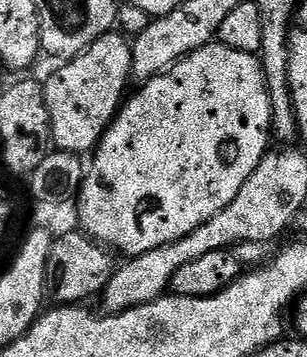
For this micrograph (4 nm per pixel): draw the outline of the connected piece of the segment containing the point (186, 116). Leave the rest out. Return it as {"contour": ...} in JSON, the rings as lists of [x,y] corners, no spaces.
{"contour":[[[211,44],[192,52],[181,62],[177,62],[169,70],[164,71],[163,74],[149,78],[137,88],[139,90],[135,94],[133,91],[123,101],[122,109],[110,123],[110,127],[106,129],[106,134],[99,140],[92,154],[94,163],[89,163],[86,179],[82,181],[82,191],[76,199],[79,222],[77,225],[80,227],[81,233],[94,239],[95,242],[102,243],[103,246],[119,255],[121,255],[120,253],[126,254],[122,256],[152,252],[152,248],[172,244],[176,240],[188,236],[188,232],[200,228],[200,224],[212,220],[212,216],[216,216],[216,212],[224,212],[224,208],[228,208],[228,204],[232,204],[232,200],[236,200],[236,192],[240,192],[240,188],[244,188],[244,180],[248,180],[248,176],[252,176],[252,172],[256,172],[260,160],[268,153],[268,147],[271,145],[269,142],[272,142],[270,97],[264,80],[262,64],[255,55],[248,52],[236,52],[236,48]]]}

